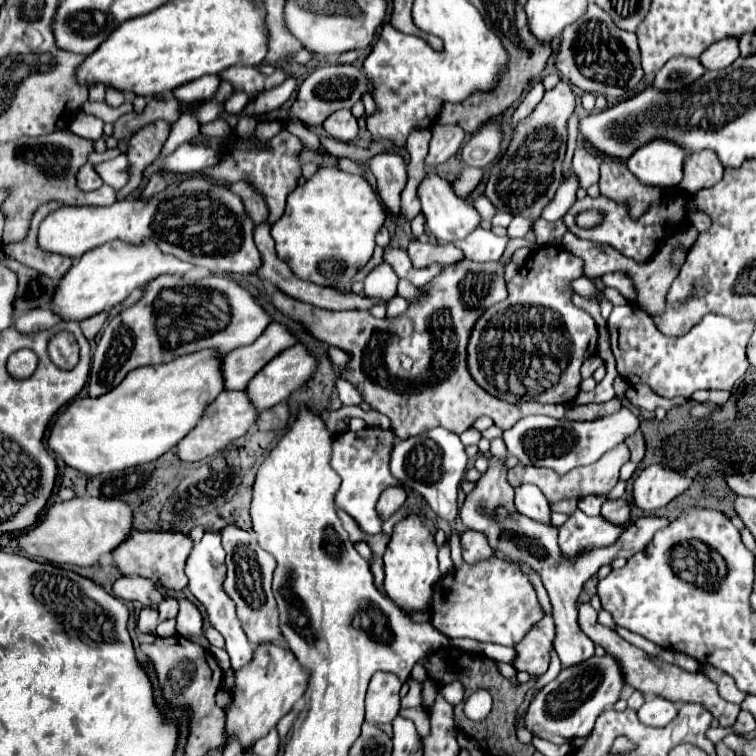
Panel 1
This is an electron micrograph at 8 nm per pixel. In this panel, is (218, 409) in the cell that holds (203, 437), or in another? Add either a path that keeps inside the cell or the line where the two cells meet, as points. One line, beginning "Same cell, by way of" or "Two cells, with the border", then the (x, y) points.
Same cell, by way of (215, 423)

